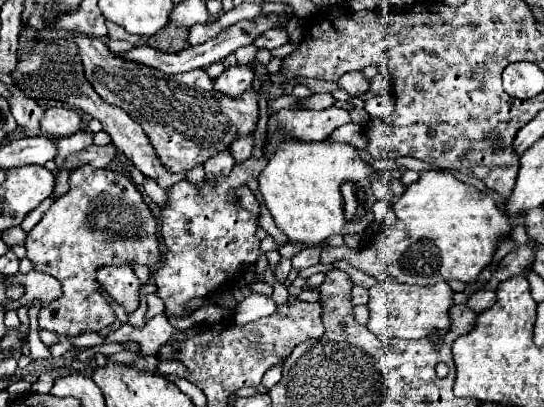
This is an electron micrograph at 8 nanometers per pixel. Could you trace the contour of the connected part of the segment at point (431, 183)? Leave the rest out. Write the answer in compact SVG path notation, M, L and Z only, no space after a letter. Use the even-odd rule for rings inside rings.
M419 171L419 179L405 187L393 209L397 223L383 227L375 243L359 251L351 251L345 245L325 247L320 263L345 259L375 279L393 279L411 285L433 285L439 279L471 283L491 263L497 239L511 231L511 225L489 193L477 191L447 171Z

